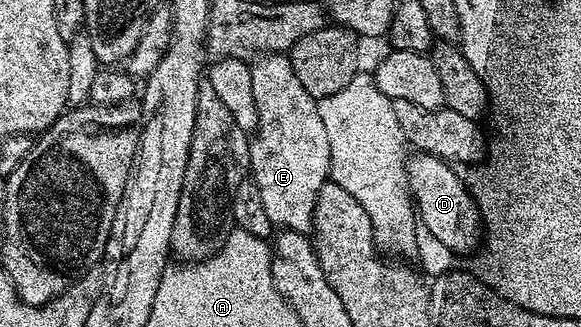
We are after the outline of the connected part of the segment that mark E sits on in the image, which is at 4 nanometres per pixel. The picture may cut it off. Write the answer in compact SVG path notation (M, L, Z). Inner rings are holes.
M263 54L250 64L250 73L252 74L252 95L256 97L256 114L258 115L258 126L256 135L250 141L250 171L249 175L260 186L260 199L264 202L264 210L268 213L271 225L281 226L283 229L291 232L309 233L314 226L314 207L318 192L328 182L330 174L330 151L328 150L328 134L324 134L324 121L320 119L320 110L318 102L308 90L300 83L300 78L296 78L296 70L292 70L292 62L289 55L286 54Z

